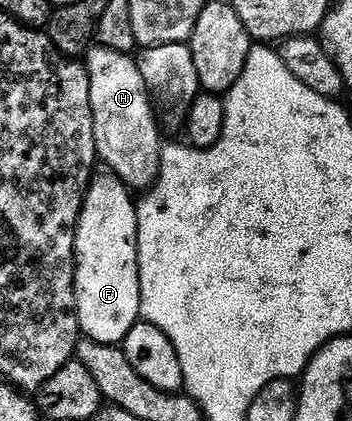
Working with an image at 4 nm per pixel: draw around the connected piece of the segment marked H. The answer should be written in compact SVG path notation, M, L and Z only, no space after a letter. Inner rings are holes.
M93 46L86 55L90 77L90 101L94 117L96 154L109 163L113 174L132 189L148 189L160 178L162 137L154 115L152 94L131 54L109 47Z

